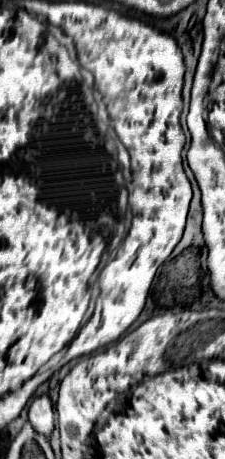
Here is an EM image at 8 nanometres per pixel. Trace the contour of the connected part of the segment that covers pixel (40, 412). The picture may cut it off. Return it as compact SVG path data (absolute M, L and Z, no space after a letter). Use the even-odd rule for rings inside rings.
M41 395L31 403L29 423L33 425L33 429L37 433L51 437L53 427L55 427L55 415L53 415L53 407L51 407L51 399L47 395Z

